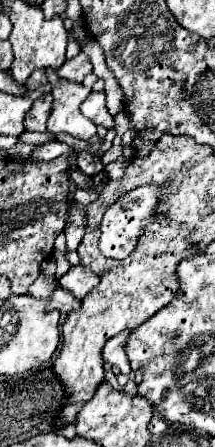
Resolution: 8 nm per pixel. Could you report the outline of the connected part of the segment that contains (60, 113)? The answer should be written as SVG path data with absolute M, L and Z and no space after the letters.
M48 68L46 72L48 72L48 82L52 84L52 96L54 96L50 118L48 118L48 132L52 134L66 132L74 138L90 140L96 134L96 124L90 122L80 112L80 104L90 94L90 90L86 90L76 82L58 78L58 74L52 68Z

